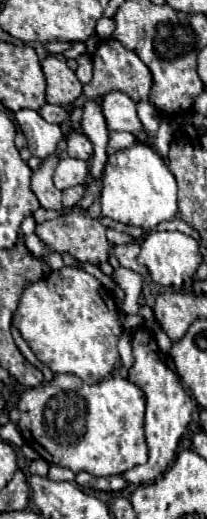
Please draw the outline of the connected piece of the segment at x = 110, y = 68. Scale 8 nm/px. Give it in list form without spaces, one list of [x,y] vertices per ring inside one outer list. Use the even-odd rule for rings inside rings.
[[[115,38],[101,40],[97,50],[91,54],[91,60],[93,60],[93,80],[83,86],[83,94],[73,106],[81,106],[87,98],[99,98],[109,90],[125,92],[135,102],[149,100],[151,88],[153,88],[153,74],[145,66],[145,62],[133,50],[127,50],[119,40],[115,40]]]

